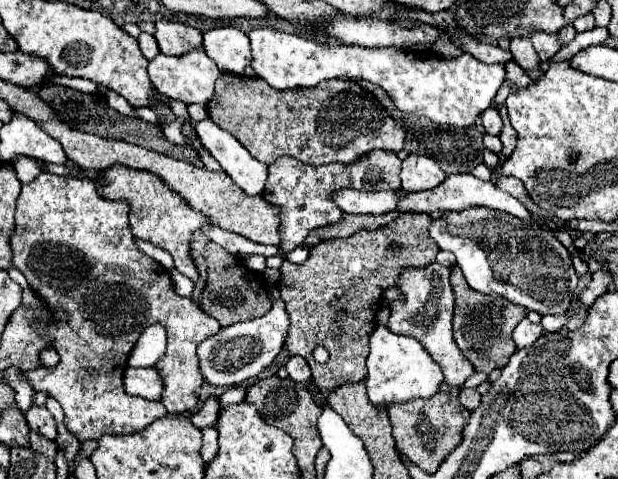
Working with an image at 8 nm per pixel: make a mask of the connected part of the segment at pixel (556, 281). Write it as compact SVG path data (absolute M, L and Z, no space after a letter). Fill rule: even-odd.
M467 208L461 212L443 212L441 216L435 216L435 222L431 222L429 226L429 234L441 250L449 250L455 254L457 266L463 270L465 280L473 290L481 294L503 296L509 302L533 310L541 316L559 316L571 308L571 300L577 290L577 274L571 262L571 254L551 232L539 228L537 224L529 220L519 220L499 210Z

